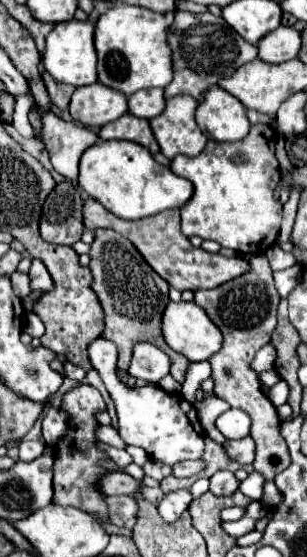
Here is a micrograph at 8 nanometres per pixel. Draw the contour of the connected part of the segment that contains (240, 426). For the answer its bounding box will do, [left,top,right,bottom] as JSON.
[215,409,251,439]

